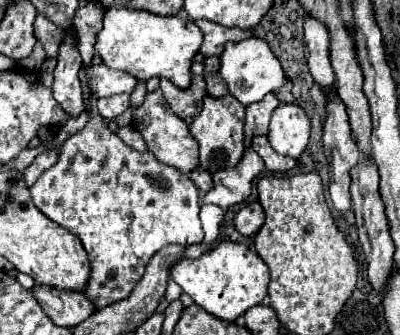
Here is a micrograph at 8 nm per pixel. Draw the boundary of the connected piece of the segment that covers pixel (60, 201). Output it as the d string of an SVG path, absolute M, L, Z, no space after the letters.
M91 99L91 113L93 117L85 129L71 135L63 143L57 163L31 187L31 197L41 213L81 239L91 263L91 277L83 293L97 309L103 309L105 305L129 295L131 287L135 287L135 283L143 277L149 259L163 245L189 241L199 243L203 239L203 229L199 221L199 189L191 183L189 175L157 161L149 151L137 153L127 147L103 123L103 117L95 109L95 99Z

